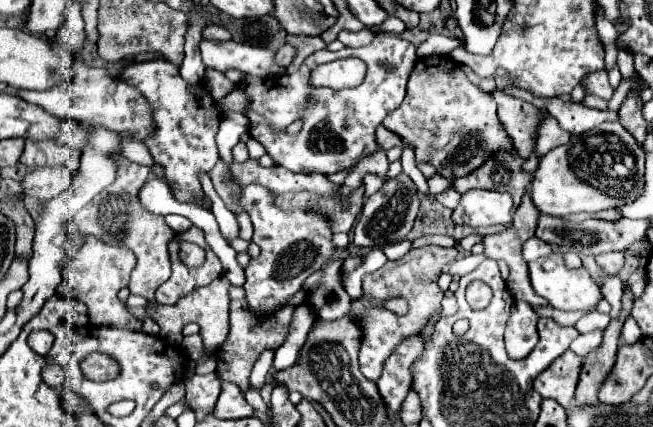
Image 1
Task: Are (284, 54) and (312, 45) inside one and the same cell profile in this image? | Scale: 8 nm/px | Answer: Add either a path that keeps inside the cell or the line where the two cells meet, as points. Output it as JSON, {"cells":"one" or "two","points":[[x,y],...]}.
{"cells":"two","points":[[287,42],[291,45],[295,45],[295,47],[297,48],[295,60],[290,64],[290,66],[288,66],[287,69]]}

